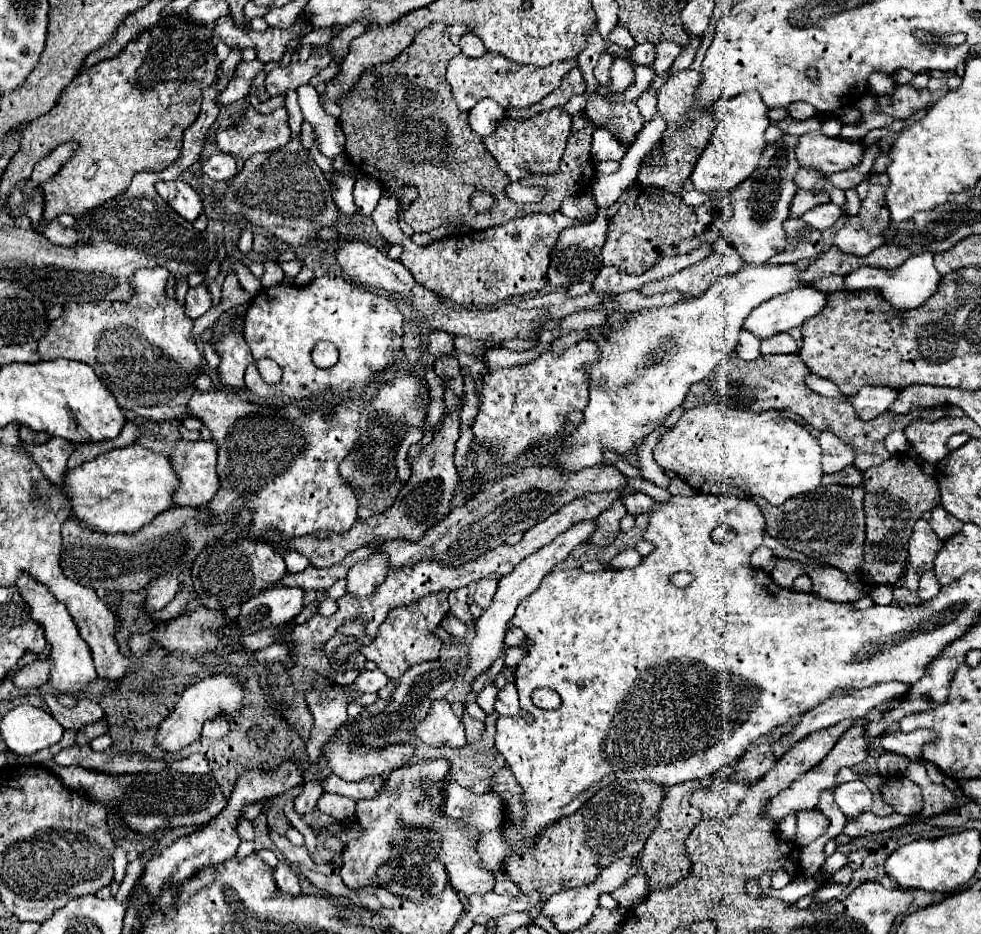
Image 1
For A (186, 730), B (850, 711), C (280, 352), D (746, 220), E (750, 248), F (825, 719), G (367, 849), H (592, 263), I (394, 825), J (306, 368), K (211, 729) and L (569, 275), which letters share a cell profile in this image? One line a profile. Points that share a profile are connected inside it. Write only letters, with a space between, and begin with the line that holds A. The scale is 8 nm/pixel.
A
B F
C J
D E
G I
H L
K

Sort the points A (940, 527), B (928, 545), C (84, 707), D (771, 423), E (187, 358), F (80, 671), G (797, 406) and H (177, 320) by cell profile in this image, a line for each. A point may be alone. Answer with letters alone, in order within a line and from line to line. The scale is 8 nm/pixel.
A
B
C
D
E H
F
G

